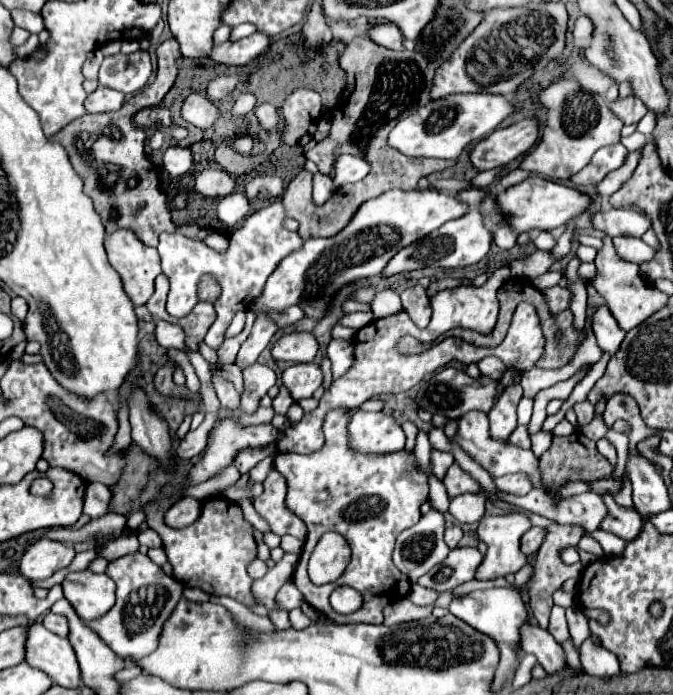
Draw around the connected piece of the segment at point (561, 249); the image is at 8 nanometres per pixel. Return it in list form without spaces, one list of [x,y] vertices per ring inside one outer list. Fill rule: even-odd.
[[[569,222],[569,228],[563,232],[563,236],[559,236],[557,246],[553,248],[553,252],[555,252],[555,256],[557,256],[557,258],[563,258],[563,256],[567,256],[567,254],[569,254],[569,250],[571,250],[571,236],[573,236],[573,228],[575,228],[575,222]]]

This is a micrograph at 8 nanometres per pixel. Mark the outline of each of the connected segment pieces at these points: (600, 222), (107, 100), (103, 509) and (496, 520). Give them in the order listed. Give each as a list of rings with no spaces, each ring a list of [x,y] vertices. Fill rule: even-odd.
[[[615,210],[599,212],[593,216],[593,226],[613,236],[635,236],[641,238],[651,228],[651,218],[637,210]]]
[[[99,86],[93,94],[87,96],[85,108],[87,108],[87,112],[93,112],[93,114],[95,112],[109,112],[109,110],[119,110],[123,102],[125,102],[123,92]]]
[[[91,482],[91,484],[87,484],[87,490],[85,490],[85,508],[83,508],[83,512],[89,514],[91,518],[99,518],[99,516],[107,514],[109,500],[111,500],[109,488],[105,484]]]
[[[517,512],[483,518],[477,534],[487,544],[487,554],[475,572],[475,580],[503,578],[525,566],[527,558],[519,550],[519,538],[529,528],[531,522]]]

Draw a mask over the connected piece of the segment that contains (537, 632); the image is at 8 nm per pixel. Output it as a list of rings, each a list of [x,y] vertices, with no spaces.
[[[525,624],[525,628],[521,630],[521,636],[523,636],[521,638],[523,652],[535,654],[537,662],[545,668],[545,672],[555,674],[555,672],[563,672],[567,668],[565,650],[561,644],[557,644],[557,640],[553,640],[549,630]]]

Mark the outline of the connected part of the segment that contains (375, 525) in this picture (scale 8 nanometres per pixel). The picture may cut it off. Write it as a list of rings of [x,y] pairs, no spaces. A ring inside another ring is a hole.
[[[333,410],[328,412],[323,422],[323,433],[325,436],[325,444],[323,450],[317,450],[313,454],[279,454],[275,458],[275,470],[279,470],[287,484],[289,484],[289,492],[287,492],[287,504],[289,508],[293,508],[293,512],[297,512],[297,516],[301,516],[301,520],[307,524],[307,540],[303,546],[303,554],[299,558],[299,564],[295,568],[295,576],[293,582],[299,588],[299,592],[303,594],[305,602],[309,606],[313,606],[315,610],[323,612],[329,620],[333,620],[336,624],[349,623],[365,623],[380,625],[384,622],[383,608],[387,604],[393,604],[401,598],[405,598],[411,590],[411,582],[409,578],[393,564],[391,554],[393,554],[393,546],[397,536],[417,524],[417,520],[421,518],[419,506],[427,500],[427,476],[419,470],[417,460],[414,454],[407,454],[405,450],[389,454],[389,456],[363,456],[363,454],[353,454],[349,450],[347,444],[347,432],[345,432],[345,424],[349,422],[349,412],[347,410]],[[325,532],[339,532],[351,546],[351,562],[345,568],[345,572],[331,584],[323,584],[323,586],[315,586],[309,576],[307,576],[307,562],[309,556],[313,552],[313,548],[317,546],[317,540],[321,534]],[[337,586],[351,586],[355,588],[361,596],[363,596],[363,606],[359,610],[355,610],[353,614],[337,614],[331,604],[329,604],[329,594],[337,588]]]

